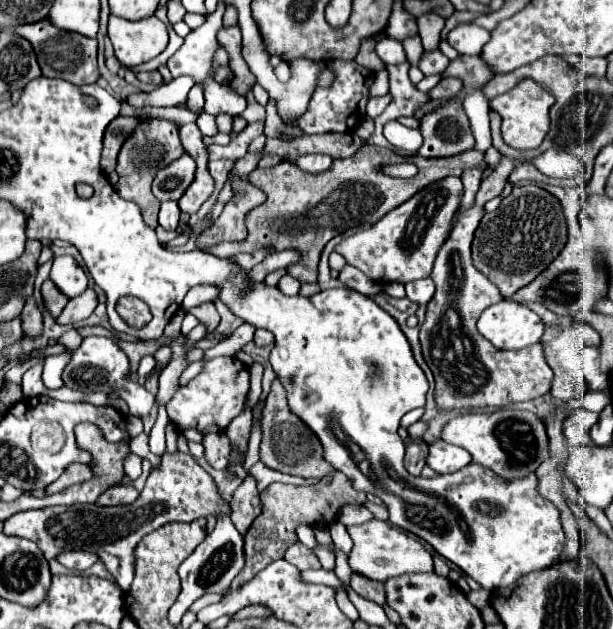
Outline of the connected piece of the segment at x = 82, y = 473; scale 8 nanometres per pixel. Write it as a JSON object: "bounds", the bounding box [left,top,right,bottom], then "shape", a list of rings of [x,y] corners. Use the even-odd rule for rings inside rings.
{"bounds":[46,464,94,494],"shape":[[[70,464],[70,466],[64,470],[64,474],[46,488],[46,492],[48,492],[48,494],[54,494],[54,492],[60,492],[60,490],[72,486],[72,484],[86,482],[86,480],[90,480],[90,478],[94,478],[90,466],[86,466],[86,464]]]}

